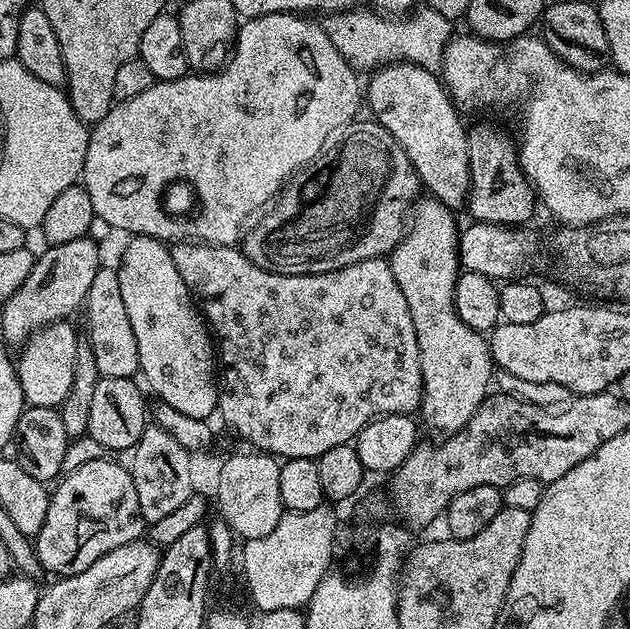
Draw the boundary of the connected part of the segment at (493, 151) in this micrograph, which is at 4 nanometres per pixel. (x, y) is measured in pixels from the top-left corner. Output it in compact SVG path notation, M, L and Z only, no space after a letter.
M481 123L478 127L470 126L467 134L469 144L467 145L467 157L469 158L469 198L467 200L467 211L473 214L472 218L479 223L498 223L504 227L521 227L533 215L533 210L538 210L539 203L535 198L533 186L529 179L521 172L521 160L519 158L519 147L505 131L492 127L489 123Z

